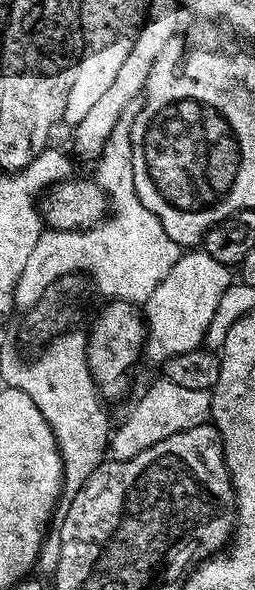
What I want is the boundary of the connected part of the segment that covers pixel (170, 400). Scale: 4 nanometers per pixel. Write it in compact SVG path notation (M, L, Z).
M158 378L139 398L126 421L113 429L108 445L109 455L116 460L136 458L136 454L148 450L148 446L156 446L156 442L164 442L164 438L172 434L180 434L184 430L192 430L192 426L207 423L210 420L210 397L210 392L184 390L184 386L176 386L176 382Z

